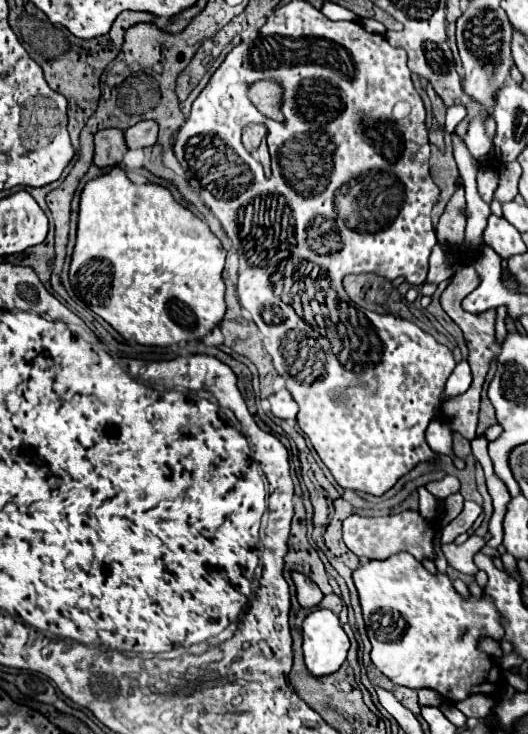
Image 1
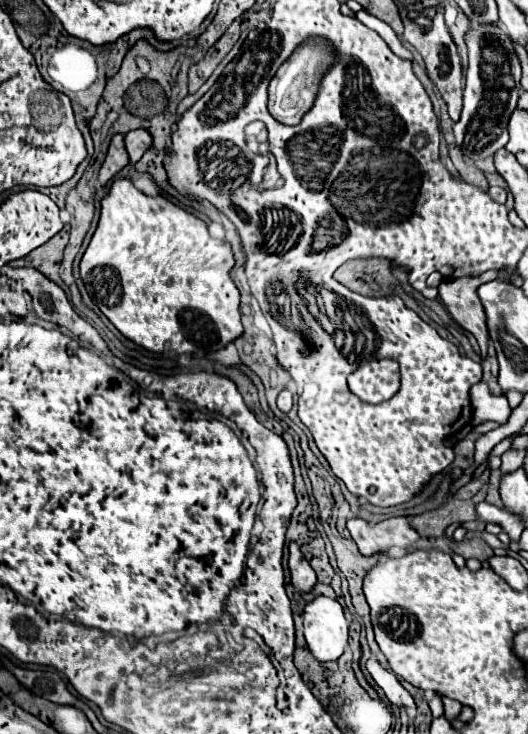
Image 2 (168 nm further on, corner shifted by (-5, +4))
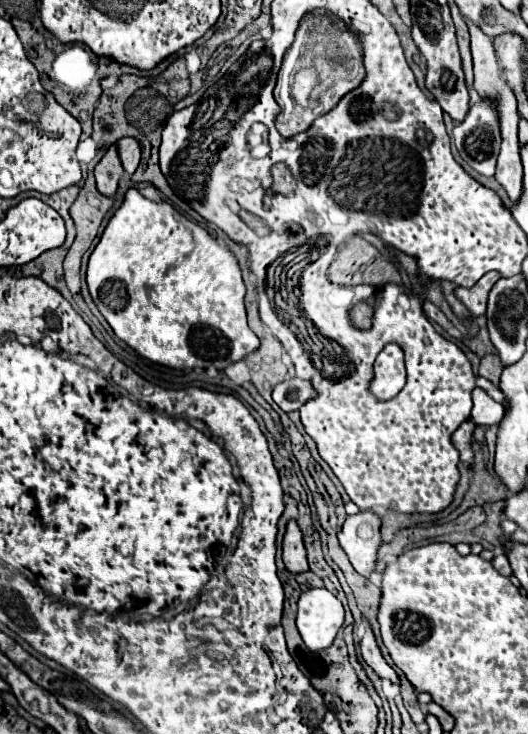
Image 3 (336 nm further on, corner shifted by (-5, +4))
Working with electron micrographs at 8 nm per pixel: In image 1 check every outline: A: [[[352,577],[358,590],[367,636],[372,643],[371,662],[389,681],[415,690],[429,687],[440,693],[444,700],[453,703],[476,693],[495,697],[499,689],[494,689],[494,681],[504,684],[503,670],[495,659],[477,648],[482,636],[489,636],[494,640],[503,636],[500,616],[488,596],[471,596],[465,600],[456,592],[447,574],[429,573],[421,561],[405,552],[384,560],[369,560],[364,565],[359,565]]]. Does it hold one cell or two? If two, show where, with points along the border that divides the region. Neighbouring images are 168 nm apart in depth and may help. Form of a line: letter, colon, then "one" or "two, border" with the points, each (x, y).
A: one

